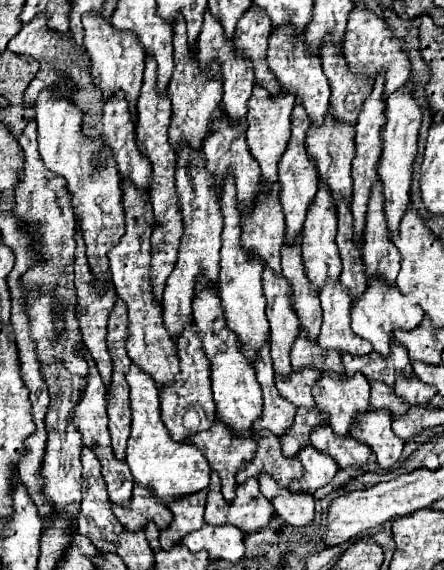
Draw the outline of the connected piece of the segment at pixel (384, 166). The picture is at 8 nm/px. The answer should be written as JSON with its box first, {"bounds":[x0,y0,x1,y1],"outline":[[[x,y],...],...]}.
{"bounds":[377,84,421,238],"outline":[[[405,84],[405,88],[401,88],[401,92],[397,92],[397,96],[389,96],[389,100],[385,104],[387,104],[387,110],[385,110],[387,124],[381,132],[381,156],[377,162],[377,172],[379,172],[379,180],[383,184],[387,228],[389,228],[389,234],[395,238],[399,234],[399,222],[409,206],[409,184],[411,184],[413,160],[417,154],[417,134],[419,134],[419,126],[421,126],[421,110],[419,110],[419,104],[413,100],[411,84]]]}

